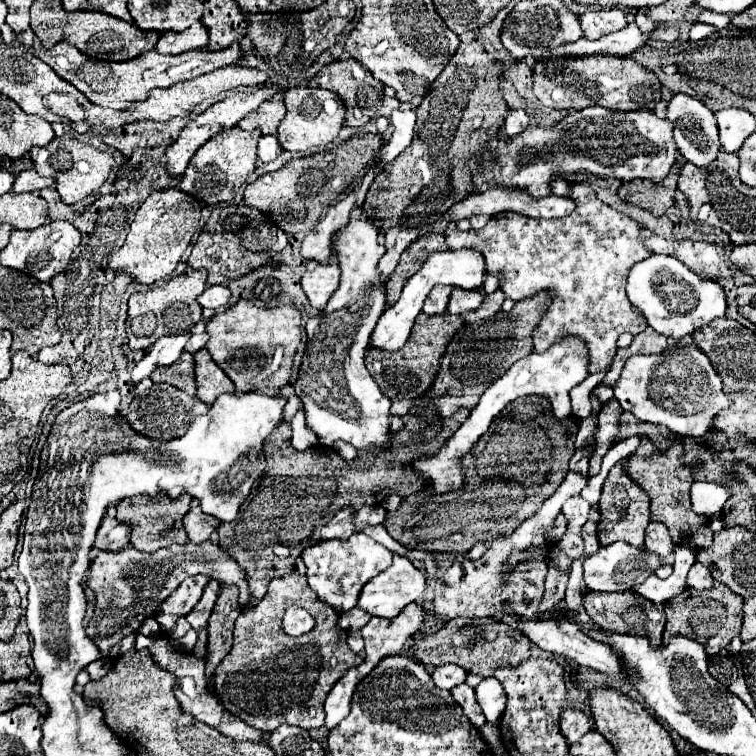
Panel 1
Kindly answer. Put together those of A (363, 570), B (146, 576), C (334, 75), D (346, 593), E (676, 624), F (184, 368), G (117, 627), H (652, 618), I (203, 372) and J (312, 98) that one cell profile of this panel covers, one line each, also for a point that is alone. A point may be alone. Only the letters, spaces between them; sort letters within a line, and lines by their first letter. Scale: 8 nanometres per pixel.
A D
B G
C
E
F
H
I
J

